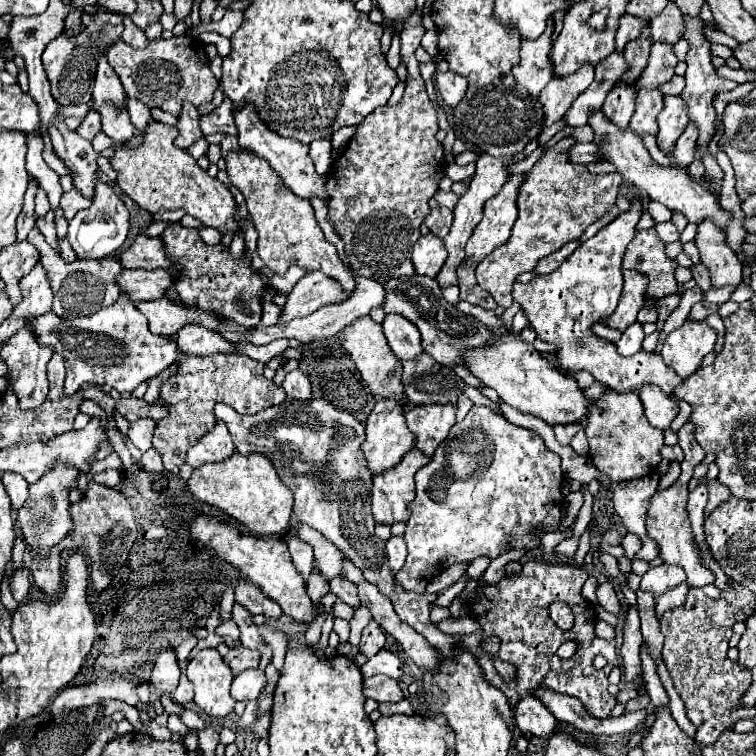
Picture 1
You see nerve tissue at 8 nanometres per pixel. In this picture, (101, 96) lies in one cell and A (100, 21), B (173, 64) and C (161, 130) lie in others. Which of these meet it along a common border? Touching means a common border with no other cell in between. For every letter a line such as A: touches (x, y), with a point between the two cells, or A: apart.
A: touches (94, 73)
B: touches (116, 74)
C: apart

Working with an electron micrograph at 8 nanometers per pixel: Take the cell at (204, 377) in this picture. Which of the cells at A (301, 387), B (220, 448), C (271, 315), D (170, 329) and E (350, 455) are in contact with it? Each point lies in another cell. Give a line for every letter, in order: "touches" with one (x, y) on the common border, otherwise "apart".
A: touches (284, 391)
B: touches (203, 436)
C: apart
D: apart
E: touches (241, 414)

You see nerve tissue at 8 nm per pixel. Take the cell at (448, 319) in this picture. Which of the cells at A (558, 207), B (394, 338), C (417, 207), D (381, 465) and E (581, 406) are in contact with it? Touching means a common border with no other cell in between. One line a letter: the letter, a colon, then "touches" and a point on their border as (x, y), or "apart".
A: apart
B: touches (411, 325)
C: touches (398, 277)
D: apart
E: touches (473, 348)

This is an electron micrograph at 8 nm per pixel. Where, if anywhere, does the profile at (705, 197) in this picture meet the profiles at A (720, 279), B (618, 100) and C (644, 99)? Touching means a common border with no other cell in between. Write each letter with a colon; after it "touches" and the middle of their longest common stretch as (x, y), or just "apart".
A: touches (712, 222)
B: touches (612, 121)
C: touches (634, 131)

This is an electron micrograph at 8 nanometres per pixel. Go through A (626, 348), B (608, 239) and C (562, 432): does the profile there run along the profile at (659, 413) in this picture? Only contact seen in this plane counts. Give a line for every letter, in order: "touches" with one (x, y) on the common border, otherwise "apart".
A: apart
B: touches (656, 386)
C: apart

